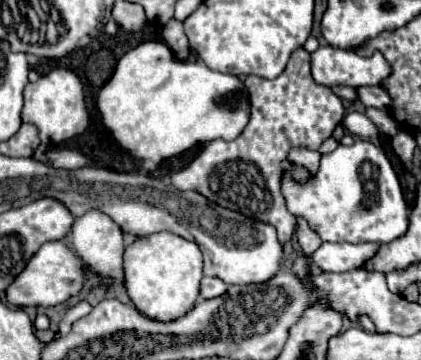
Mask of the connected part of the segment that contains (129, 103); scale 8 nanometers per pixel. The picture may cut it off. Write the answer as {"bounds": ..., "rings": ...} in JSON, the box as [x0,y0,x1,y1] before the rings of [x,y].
{"bounds":[97,41,249,163],"rings":[[[159,41],[141,43],[117,61],[113,77],[97,95],[97,111],[103,127],[113,137],[111,143],[115,149],[125,151],[139,161],[149,159],[153,163],[177,157],[187,149],[213,139],[233,141],[249,123],[249,99],[245,85],[235,75],[213,71],[201,61],[175,61],[171,57],[171,49]]]}

